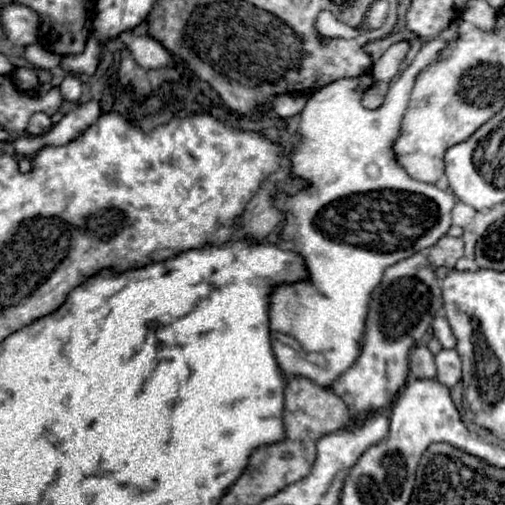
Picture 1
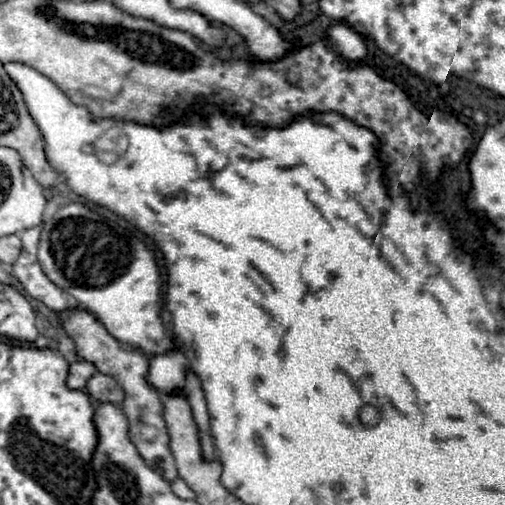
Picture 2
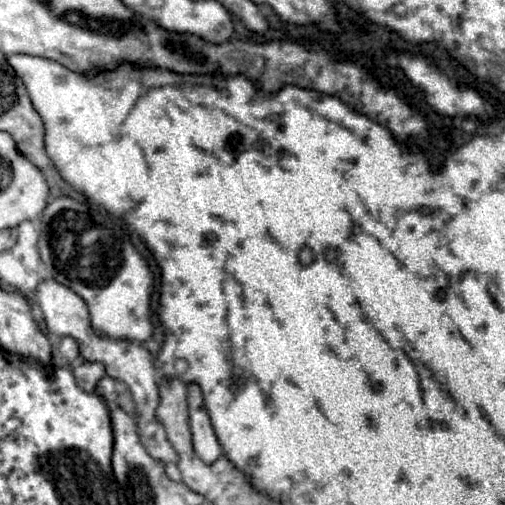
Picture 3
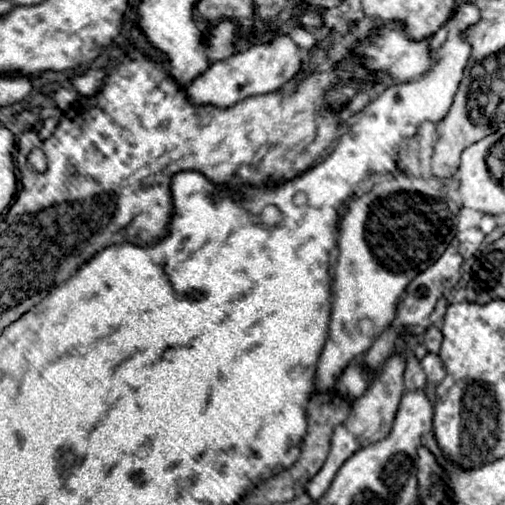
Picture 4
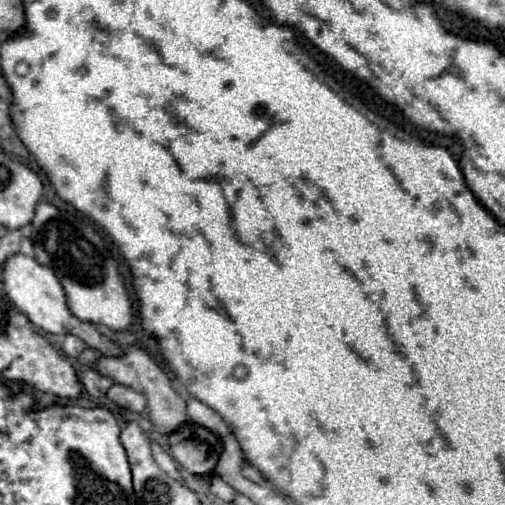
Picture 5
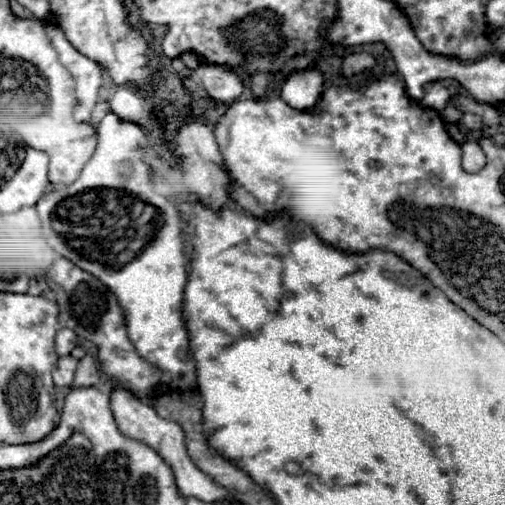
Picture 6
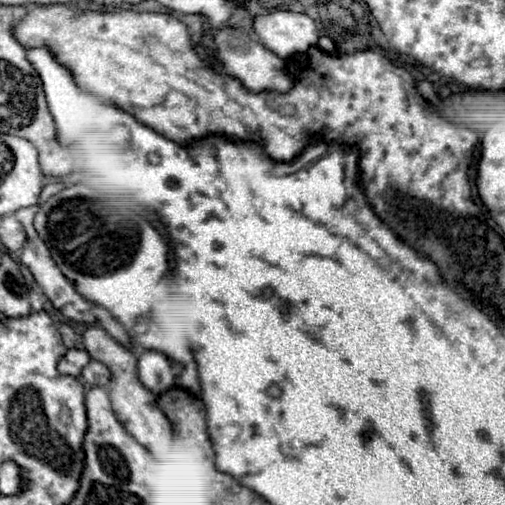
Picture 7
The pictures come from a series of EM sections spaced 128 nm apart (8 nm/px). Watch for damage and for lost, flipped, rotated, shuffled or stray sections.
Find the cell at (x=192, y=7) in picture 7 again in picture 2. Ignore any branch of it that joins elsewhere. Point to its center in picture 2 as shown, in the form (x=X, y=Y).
(x=222, y=7)

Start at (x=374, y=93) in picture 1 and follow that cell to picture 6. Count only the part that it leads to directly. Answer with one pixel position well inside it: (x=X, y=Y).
(x=130, y=108)

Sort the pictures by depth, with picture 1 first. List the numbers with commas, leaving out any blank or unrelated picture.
1, 6, 4, 7, 2, 3, 5

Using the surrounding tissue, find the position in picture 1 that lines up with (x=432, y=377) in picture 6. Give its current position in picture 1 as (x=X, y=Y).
(x=71, y=372)

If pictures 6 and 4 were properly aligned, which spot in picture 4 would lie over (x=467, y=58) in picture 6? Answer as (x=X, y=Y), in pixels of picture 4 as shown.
(x=33, y=61)

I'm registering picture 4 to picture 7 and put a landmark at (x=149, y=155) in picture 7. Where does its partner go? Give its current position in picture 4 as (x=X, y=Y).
(x=362, y=147)

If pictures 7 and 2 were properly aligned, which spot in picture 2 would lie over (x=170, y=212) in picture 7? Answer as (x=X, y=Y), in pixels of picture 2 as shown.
(x=164, y=216)

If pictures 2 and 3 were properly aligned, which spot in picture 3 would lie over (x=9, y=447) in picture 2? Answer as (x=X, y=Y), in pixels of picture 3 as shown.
(x=19, y=452)

